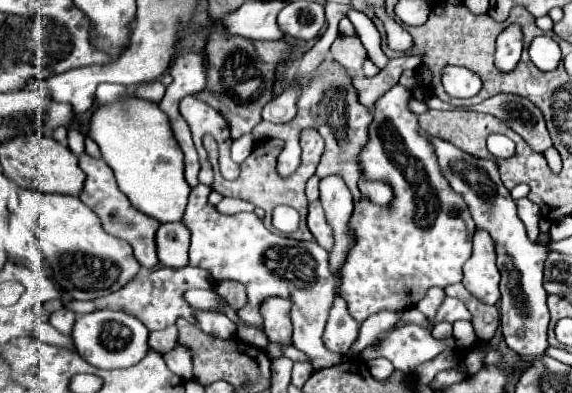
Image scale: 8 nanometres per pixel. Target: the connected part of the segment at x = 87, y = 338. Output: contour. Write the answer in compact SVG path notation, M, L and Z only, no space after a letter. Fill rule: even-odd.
M104 309L78 317L74 323L72 339L80 357L98 369L118 369L136 365L148 351L148 329L144 329L144 325L136 321L136 317L124 311Z

